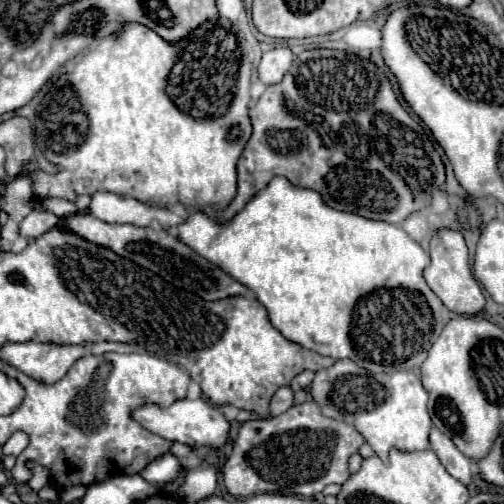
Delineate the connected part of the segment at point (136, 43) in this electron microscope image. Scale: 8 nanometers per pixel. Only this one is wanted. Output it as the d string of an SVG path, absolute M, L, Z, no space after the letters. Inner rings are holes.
M220 18L210 24L202 24L202 28L194 30L186 40L180 40L178 44L166 44L154 30L142 26L142 24L126 24L126 28L118 36L108 36L100 40L90 52L84 54L84 58L76 64L76 68L70 74L62 74L46 92L42 98L38 112L36 112L36 146L42 150L48 162L62 168L58 174L58 182L34 182L34 196L44 198L66 198L70 202L76 200L80 194L96 194L96 192L112 192L122 198L136 198L142 204L148 206L166 206L174 200L180 200L182 206L190 210L204 212L206 216L220 216L226 206L236 196L236 162L246 148L252 124L248 118L248 102L250 102L250 66L242 64L242 52L238 46L238 38L232 32L232 26L228 20ZM66 174L72 178L72 186L66 184Z

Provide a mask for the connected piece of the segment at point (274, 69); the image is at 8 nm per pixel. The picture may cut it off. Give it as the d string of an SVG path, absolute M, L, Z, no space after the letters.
M276 46L268 52L264 52L260 66L258 66L260 82L262 84L278 84L282 80L282 76L286 74L286 68L290 68L292 60L294 60L294 54L286 46Z

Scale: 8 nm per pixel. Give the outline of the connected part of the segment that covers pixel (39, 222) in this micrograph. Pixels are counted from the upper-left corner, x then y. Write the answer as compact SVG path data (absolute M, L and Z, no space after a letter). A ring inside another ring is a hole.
M32 210L20 224L20 234L26 240L34 240L42 236L46 230L50 230L58 222L58 216L46 212L46 210Z

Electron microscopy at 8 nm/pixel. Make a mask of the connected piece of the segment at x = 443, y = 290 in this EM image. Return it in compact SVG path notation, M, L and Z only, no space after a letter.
M440 230L430 242L430 266L424 270L424 280L432 288L432 292L442 300L442 304L460 314L460 316L478 316L484 312L486 298L472 276L470 262L468 262L468 248L460 232L454 230Z

